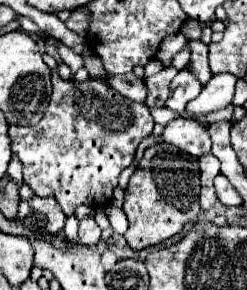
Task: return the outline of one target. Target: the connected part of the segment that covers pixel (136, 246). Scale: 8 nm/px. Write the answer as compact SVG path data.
M159 143L145 149L139 167L135 169L129 187L125 189L123 211L129 221L129 229L125 233L127 245L133 251L141 251L145 247L157 245L185 227L187 221L197 221L199 215L199 161L185 151L177 151L177 147L169 143Z

